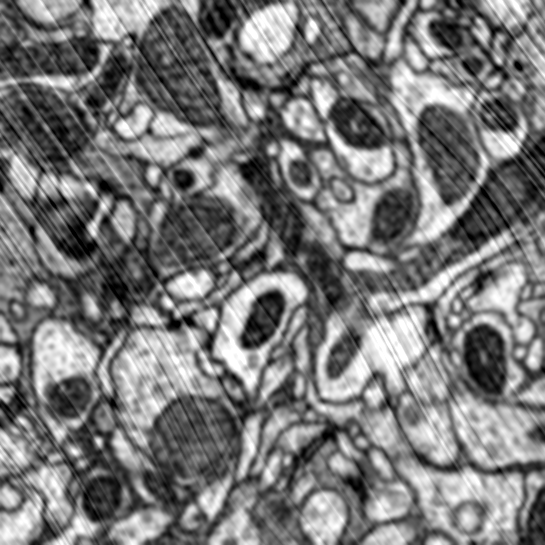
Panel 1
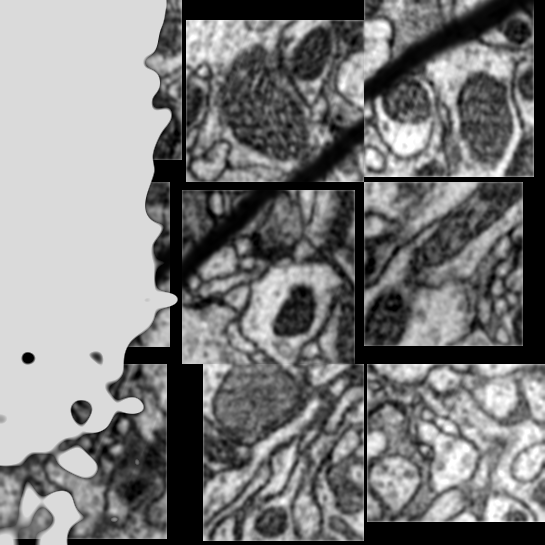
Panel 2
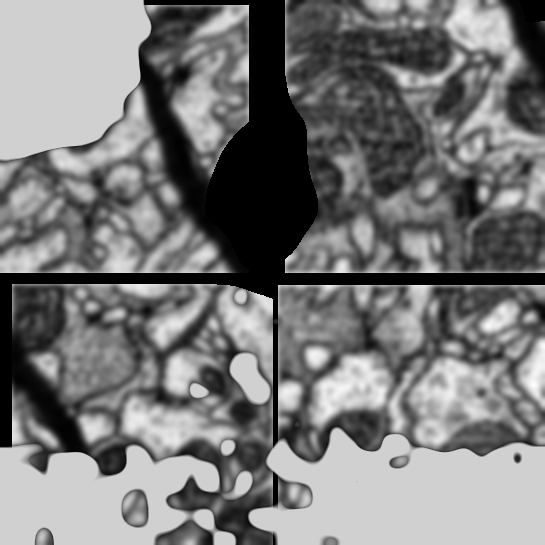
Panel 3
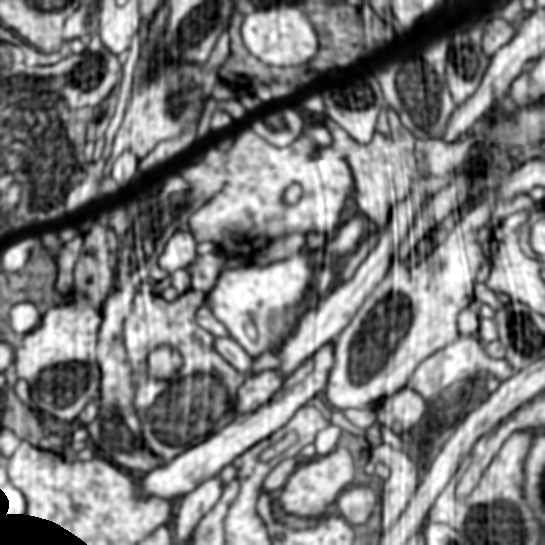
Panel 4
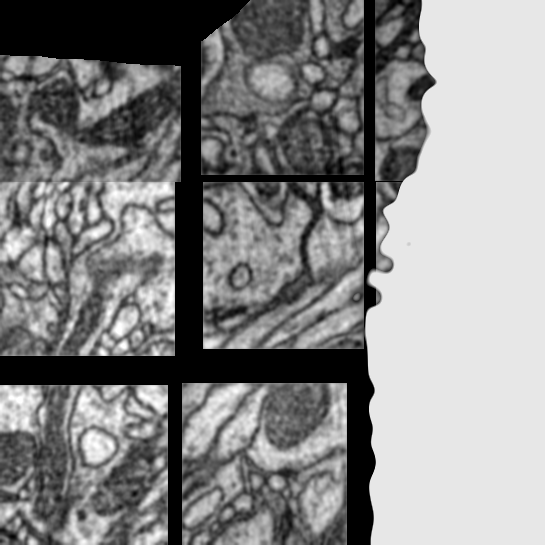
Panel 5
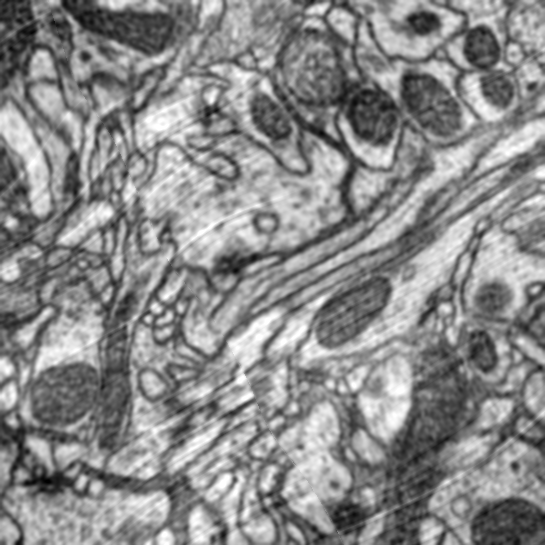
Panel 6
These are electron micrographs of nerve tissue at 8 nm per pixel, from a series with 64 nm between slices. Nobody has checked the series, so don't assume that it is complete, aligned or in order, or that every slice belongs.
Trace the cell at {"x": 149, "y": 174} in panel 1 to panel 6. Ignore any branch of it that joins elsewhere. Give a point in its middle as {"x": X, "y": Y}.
{"x": 124, "y": 121}

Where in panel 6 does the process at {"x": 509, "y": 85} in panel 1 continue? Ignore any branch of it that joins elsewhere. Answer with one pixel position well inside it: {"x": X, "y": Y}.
{"x": 530, "y": 75}

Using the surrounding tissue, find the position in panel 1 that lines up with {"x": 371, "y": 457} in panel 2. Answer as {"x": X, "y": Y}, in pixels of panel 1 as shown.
{"x": 304, "y": 499}

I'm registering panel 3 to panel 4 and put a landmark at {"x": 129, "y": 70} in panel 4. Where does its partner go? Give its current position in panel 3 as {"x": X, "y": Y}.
{"x": 486, "y": 73}

